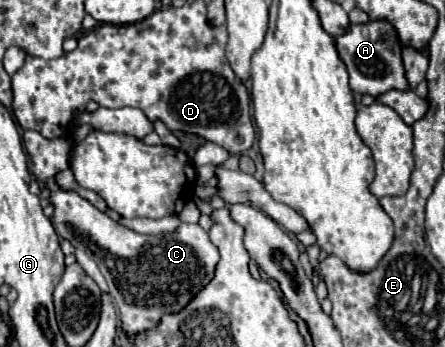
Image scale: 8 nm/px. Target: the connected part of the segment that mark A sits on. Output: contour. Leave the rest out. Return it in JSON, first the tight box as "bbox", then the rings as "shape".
{"bbox":[336,20,408,98],"shape":[[[370,20],[366,24],[350,26],[344,36],[336,36],[336,50],[350,74],[350,88],[358,94],[372,94],[374,98],[388,90],[408,90],[402,66],[402,46],[396,30],[386,20]]]}

